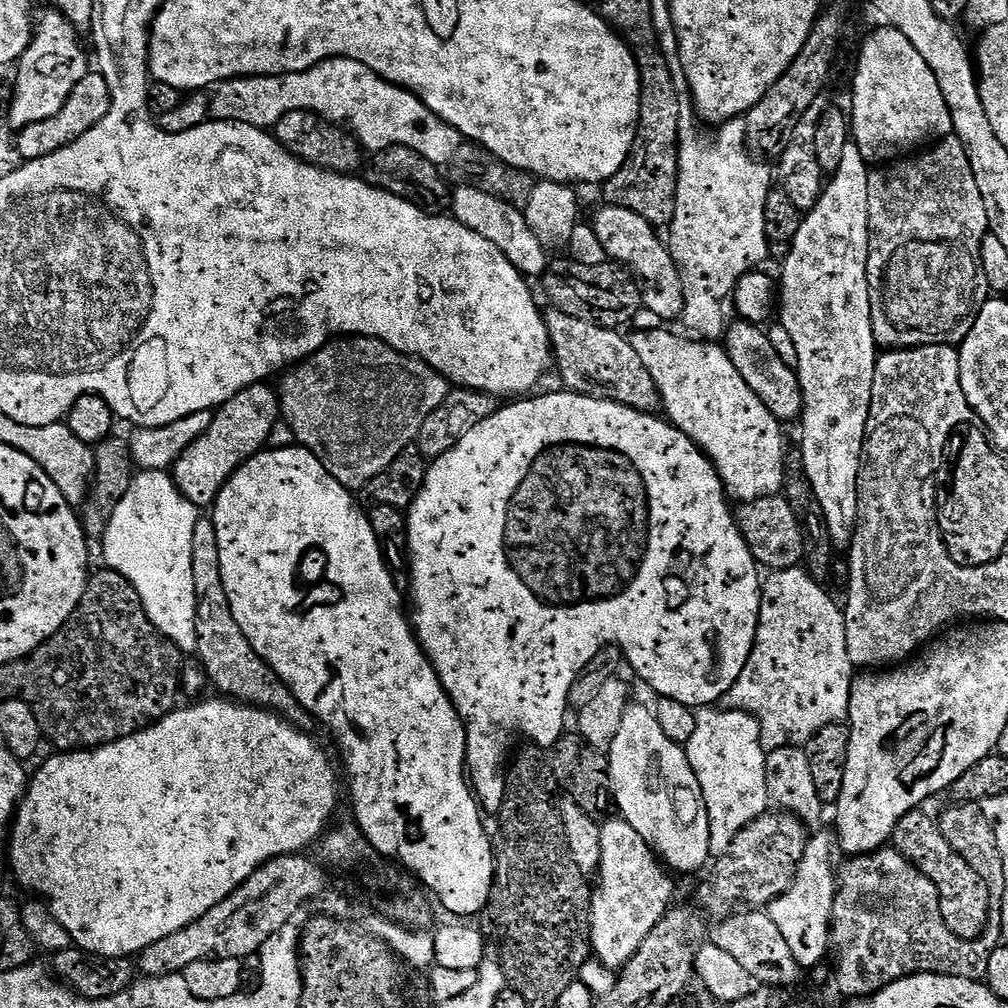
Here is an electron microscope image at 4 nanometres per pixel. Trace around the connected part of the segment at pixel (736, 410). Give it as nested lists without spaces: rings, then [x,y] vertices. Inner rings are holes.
[[[667,327],[636,330],[631,333],[630,339],[634,350],[638,350],[638,358],[642,358],[646,370],[650,370],[650,378],[654,378],[654,386],[660,391],[663,411],[668,411],[667,419],[708,455],[733,501],[747,502],[777,495],[784,487],[786,459],[781,421],[776,420],[774,414],[762,406],[758,394],[746,386],[746,378],[734,370],[734,362],[730,362],[727,351],[719,343],[689,338],[687,335],[675,336],[664,328]]]

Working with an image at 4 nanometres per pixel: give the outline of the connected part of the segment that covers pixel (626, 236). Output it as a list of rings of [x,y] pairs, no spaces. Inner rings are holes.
[[[613,204],[601,207],[601,212],[590,220],[592,228],[598,234],[598,242],[606,250],[609,261],[623,265],[636,277],[640,293],[644,299],[643,307],[654,310],[657,321],[668,322],[683,317],[684,287],[680,277],[680,268],[668,252],[667,243],[657,229],[642,214],[634,214],[634,210],[626,210]]]

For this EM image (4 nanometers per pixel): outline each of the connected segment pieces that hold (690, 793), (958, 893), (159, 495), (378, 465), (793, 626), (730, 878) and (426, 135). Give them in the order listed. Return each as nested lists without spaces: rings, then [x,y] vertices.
[[[629,703],[626,714],[622,714],[622,727],[618,730],[611,748],[607,749],[608,777],[612,783],[611,799],[620,807],[619,815],[647,842],[657,857],[673,873],[696,872],[704,863],[709,863],[710,818],[698,786],[698,778],[688,761],[687,751],[681,745],[670,742],[658,726],[658,718],[651,707],[644,704]]]
[[[924,810],[906,814],[906,818],[902,818],[898,826],[894,826],[890,844],[928,880],[931,891],[936,892],[940,900],[946,926],[954,934],[958,934],[958,938],[977,940],[982,936],[990,914],[990,890],[979,878],[977,871],[962,858],[961,854],[958,854],[957,850],[954,850],[953,846],[950,846],[939,823],[933,817],[931,820]]]
[[[137,471],[130,482],[130,490],[126,490],[126,494],[122,494],[122,502],[118,502],[118,510],[114,510],[114,518],[110,518],[110,526],[106,526],[106,534],[102,541],[104,547],[104,560],[111,571],[122,574],[122,578],[126,578],[130,582],[130,586],[134,586],[134,590],[138,590],[138,598],[142,598],[146,614],[150,618],[150,622],[154,622],[154,626],[160,631],[164,637],[170,642],[174,642],[174,646],[180,648],[181,653],[192,654],[196,650],[196,591],[194,590],[194,566],[190,566],[190,546],[194,542],[194,526],[202,519],[201,509],[192,504],[180,492],[175,479],[168,472],[146,472]]]
[[[341,336],[334,339],[317,350],[313,356],[309,356],[307,360],[301,360],[291,370],[285,371],[279,380],[280,415],[283,423],[288,424],[290,430],[294,430],[296,444],[301,448],[309,448],[318,458],[318,462],[322,462],[322,466],[326,466],[326,470],[349,490],[367,489],[368,483],[378,474],[382,474],[382,470],[386,470],[386,466],[390,466],[390,462],[394,462],[394,458],[398,458],[402,450],[413,447],[416,443],[416,435],[422,430],[422,422],[426,422],[426,418],[430,418],[430,414],[434,414],[434,410],[442,406],[450,391],[447,378],[438,374],[438,370],[430,367],[425,360],[420,359],[419,356],[405,356],[403,352],[394,350],[386,342],[369,336]]]
[[[802,566],[775,569],[763,579],[759,624],[750,658],[738,681],[718,702],[724,711],[750,713],[760,722],[760,741],[767,753],[784,747],[803,747],[819,730],[830,724],[843,723],[848,717],[856,667],[850,662],[846,648],[843,609],[822,588]]]
[[[769,810],[746,826],[730,842],[726,854],[715,857],[716,869],[700,892],[700,904],[715,918],[723,918],[741,906],[760,910],[779,898],[796,876],[798,862],[808,845],[810,832],[804,821],[789,812]]]
[[[324,60],[304,72],[287,72],[281,76],[237,76],[234,80],[223,81],[211,93],[210,99],[212,120],[231,120],[233,124],[249,124],[265,130],[275,129],[276,123],[291,112],[314,112],[337,126],[347,126],[368,154],[385,152],[394,146],[406,146],[410,150],[418,150],[418,154],[438,166],[448,166],[451,165],[454,154],[458,154],[462,143],[459,130],[442,122],[442,118],[430,111],[414,93],[384,80],[357,60]]]

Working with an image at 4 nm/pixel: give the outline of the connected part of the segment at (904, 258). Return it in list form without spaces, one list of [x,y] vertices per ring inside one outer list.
[[[955,134],[935,141],[924,151],[868,173],[870,318],[876,343],[884,350],[935,344],[958,346],[970,334],[976,315],[990,298],[980,265],[980,247],[990,232],[988,215],[982,190],[978,190],[974,170],[970,170],[970,158],[966,158],[966,150]]]

